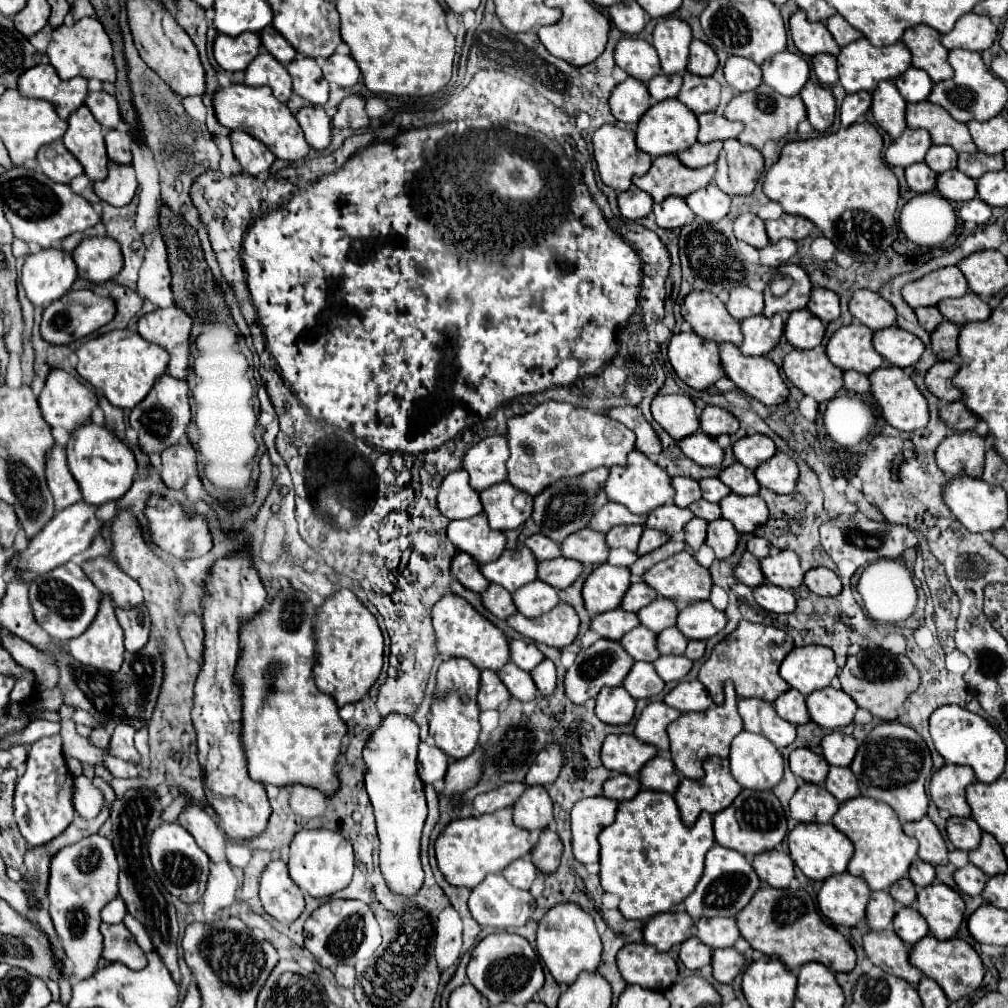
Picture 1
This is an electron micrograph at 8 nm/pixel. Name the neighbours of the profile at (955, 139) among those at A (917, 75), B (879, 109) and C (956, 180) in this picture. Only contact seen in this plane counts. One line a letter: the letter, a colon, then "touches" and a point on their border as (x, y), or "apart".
A: touches (918, 102)
B: touches (905, 116)
C: apart

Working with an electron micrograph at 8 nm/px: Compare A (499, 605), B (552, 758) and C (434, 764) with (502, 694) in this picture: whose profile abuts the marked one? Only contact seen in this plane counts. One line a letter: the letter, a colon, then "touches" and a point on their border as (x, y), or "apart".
A: apart
B: apart
C: apart

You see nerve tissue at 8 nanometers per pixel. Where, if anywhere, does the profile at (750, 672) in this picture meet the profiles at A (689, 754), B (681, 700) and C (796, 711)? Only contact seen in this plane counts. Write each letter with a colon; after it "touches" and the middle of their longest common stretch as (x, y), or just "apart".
A: touches (723, 691)
B: touches (706, 690)
C: touches (781, 694)

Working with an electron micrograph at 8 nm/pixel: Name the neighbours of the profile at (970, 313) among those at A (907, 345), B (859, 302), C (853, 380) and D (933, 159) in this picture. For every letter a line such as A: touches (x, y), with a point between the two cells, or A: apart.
A: apart
B: apart
C: apart
D: apart

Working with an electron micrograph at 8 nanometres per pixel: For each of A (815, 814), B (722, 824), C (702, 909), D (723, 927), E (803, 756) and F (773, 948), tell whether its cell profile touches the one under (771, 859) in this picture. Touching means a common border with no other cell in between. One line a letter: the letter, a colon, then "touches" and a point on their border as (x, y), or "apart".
A: apart
B: touches (763, 852)
C: touches (756, 872)
D: apart
E: apart
F: touches (774, 887)

